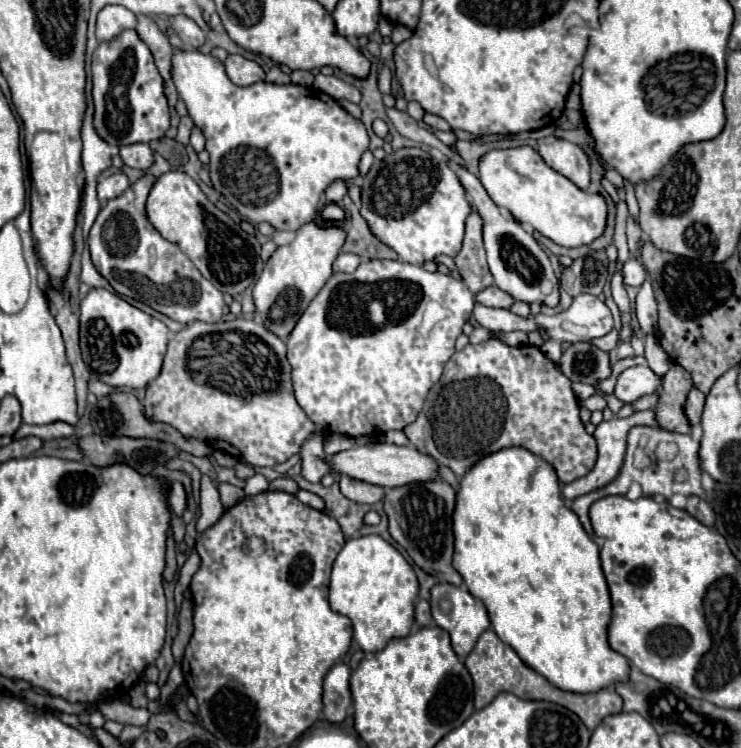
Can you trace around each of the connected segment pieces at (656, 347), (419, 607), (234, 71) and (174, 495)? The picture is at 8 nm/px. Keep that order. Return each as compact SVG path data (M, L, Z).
M654 334L646 336L646 360L648 360L650 370L656 376L660 376L660 378L666 376L668 366L670 366L670 360L668 360L668 354L660 348L660 344L658 344L658 340L656 340Z
M418 600L418 602L416 602L414 618L416 618L416 624L418 624L420 628L424 628L424 626L432 626L432 614L430 614L430 604L428 604L426 600Z
M228 56L224 62L226 74L228 78L236 84L236 86L250 86L256 84L260 80L264 80L264 70L260 68L258 62L242 58L242 56Z
M175 482L170 486L168 500L174 513L179 518L182 518L183 512L187 507L187 495L182 483Z

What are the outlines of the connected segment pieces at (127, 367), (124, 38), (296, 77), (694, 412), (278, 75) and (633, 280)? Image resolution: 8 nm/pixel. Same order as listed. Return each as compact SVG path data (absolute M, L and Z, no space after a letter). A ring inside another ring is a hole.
M94 288L80 302L80 348L82 358L94 378L114 388L144 388L160 370L168 344L168 328L164 322L134 308L118 294Z
M134 30L122 32L116 40L102 42L92 56L92 98L94 98L94 128L114 146L158 140L170 128L168 102L162 88L162 76L154 64L148 46Z
M294 70L292 72L292 84L298 84L298 86L312 86L314 82L314 74L308 72L308 70Z
M692 388L692 390L688 392L688 398L686 398L686 402L684 402L684 414L686 414L690 426L700 424L704 400L706 400L706 394L702 394L698 388Z
M274 64L274 66L268 70L266 80L268 80L268 82L276 82L276 84L288 84L288 82L290 82L290 76L284 74L278 64Z
M630 258L624 266L622 266L622 278L624 278L624 284L626 286L642 286L644 278L646 278L646 270L644 266L640 264L638 258Z

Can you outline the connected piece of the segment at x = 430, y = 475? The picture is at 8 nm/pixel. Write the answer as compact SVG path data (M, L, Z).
M368 442L364 446L350 448L346 452L338 452L336 456L328 458L332 468L340 474L348 474L356 480L364 480L376 486L384 488L396 488L396 486L406 486L412 482L430 482L440 478L440 464L428 456L418 452L412 446L396 446L396 444L386 444L386 442Z

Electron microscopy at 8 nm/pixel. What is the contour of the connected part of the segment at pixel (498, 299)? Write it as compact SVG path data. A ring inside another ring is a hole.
M490 286L484 292L476 294L476 302L480 302L480 304L488 307L508 309L515 301L508 292L502 292L500 288Z

